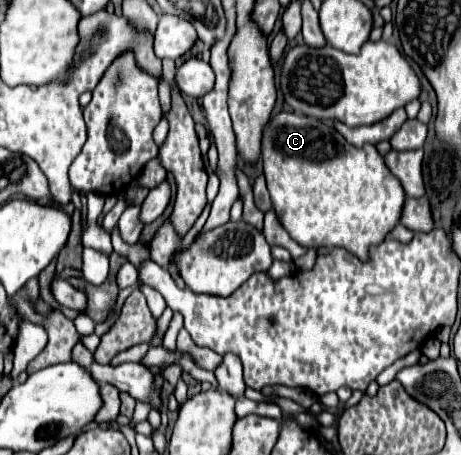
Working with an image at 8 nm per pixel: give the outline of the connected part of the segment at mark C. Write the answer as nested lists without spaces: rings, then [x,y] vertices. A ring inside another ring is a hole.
[[[295,112],[275,114],[263,130],[261,156],[267,190],[271,194],[277,220],[289,232],[289,236],[305,248],[339,246],[351,250],[359,258],[367,258],[369,246],[383,242],[389,230],[399,222],[405,192],[397,178],[393,178],[389,168],[385,166],[383,156],[377,152],[375,146],[351,146],[335,130],[331,120],[309,118]]]

